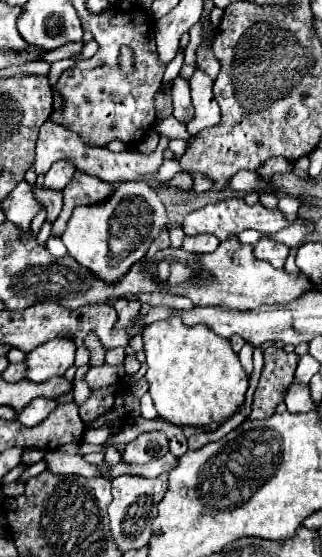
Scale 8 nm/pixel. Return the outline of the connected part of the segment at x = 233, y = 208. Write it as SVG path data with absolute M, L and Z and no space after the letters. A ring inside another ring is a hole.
M228 198L228 200L222 200L222 202L216 202L216 204L208 204L196 212L190 212L186 218L184 218L184 224L182 224L182 230L184 234L188 236L196 236L196 234L214 234L218 240L228 240L230 236L234 234L240 234L242 230L256 230L256 232L262 232L262 234L276 234L284 228L288 228L292 222L288 222L288 218L284 216L284 212L280 208L266 208L262 206L260 202L254 204L254 206L248 206L242 198Z

